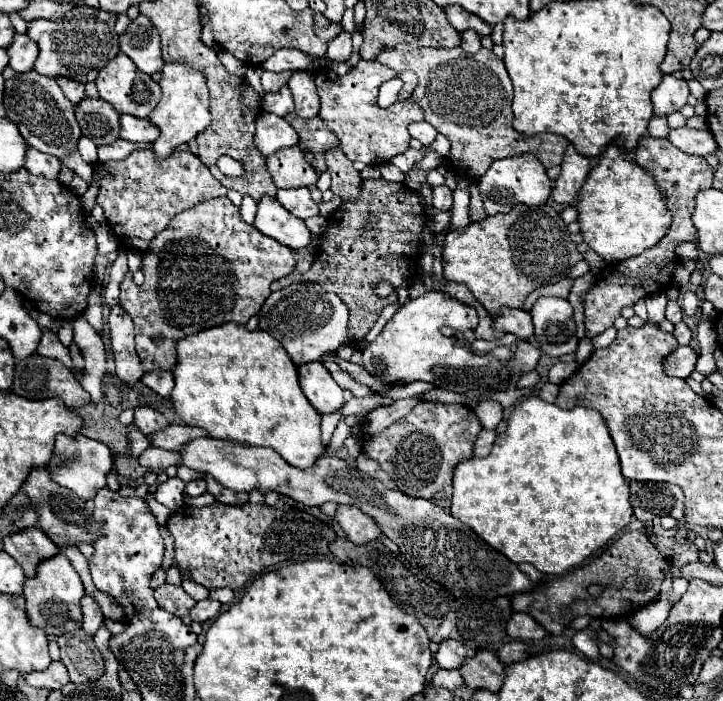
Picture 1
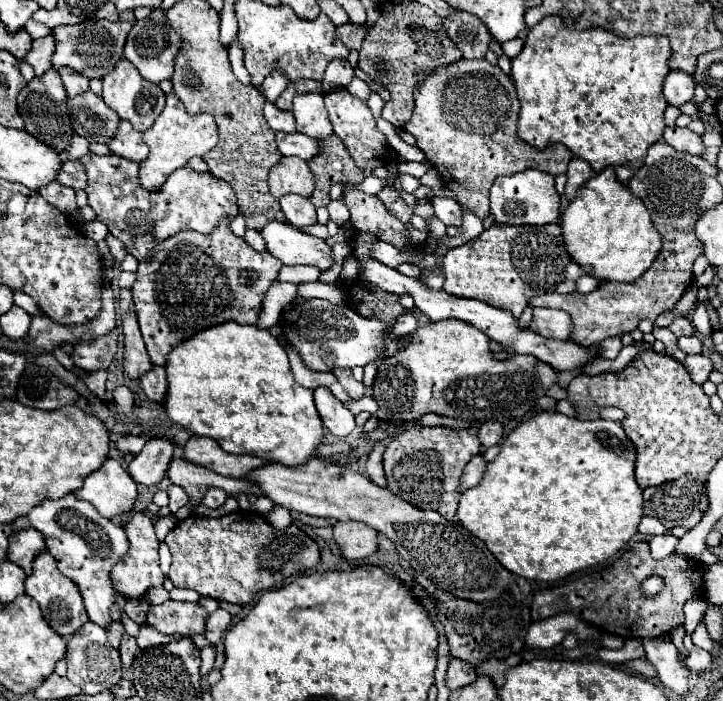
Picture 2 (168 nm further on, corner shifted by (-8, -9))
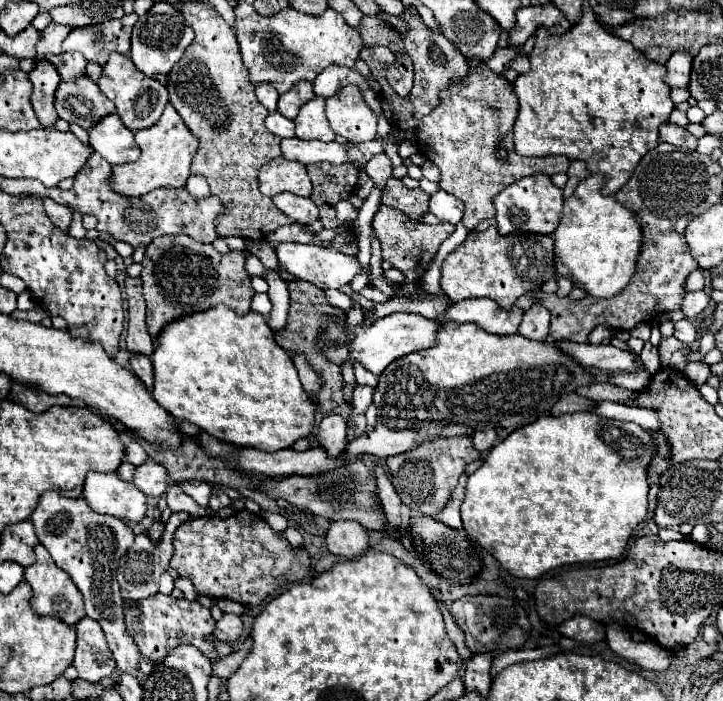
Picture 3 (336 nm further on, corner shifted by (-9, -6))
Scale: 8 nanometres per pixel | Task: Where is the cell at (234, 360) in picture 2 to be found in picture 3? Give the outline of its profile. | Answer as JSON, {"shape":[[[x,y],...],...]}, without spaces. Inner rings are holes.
{"shape":[[[218,305],[210,311],[184,315],[158,333],[150,359],[154,367],[154,399],[178,421],[190,421],[220,441],[236,447],[278,451],[290,447],[300,437],[308,437],[312,431],[316,405],[302,389],[292,359],[278,347],[266,317],[260,313],[248,311],[246,315],[238,315]]]}

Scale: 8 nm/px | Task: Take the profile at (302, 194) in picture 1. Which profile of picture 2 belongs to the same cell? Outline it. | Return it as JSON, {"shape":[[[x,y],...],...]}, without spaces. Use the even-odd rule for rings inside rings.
{"shape":[[[289,194],[283,196],[279,200],[281,210],[287,218],[287,222],[291,222],[295,228],[305,228],[317,222],[317,214],[315,214],[315,206],[309,202],[309,198],[297,196],[297,194]]]}

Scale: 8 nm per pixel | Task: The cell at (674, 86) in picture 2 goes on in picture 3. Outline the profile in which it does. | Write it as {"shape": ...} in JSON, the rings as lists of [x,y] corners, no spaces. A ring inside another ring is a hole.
{"shape":[[[674,51],[674,55],[670,55],[668,63],[666,63],[666,83],[670,87],[680,87],[686,89],[688,81],[690,81],[690,69],[692,69],[692,57],[688,51]]]}

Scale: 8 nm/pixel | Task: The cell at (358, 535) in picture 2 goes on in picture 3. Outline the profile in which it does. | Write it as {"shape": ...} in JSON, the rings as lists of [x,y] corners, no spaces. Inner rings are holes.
{"shape":[[[334,521],[326,533],[330,553],[352,559],[368,549],[368,531],[356,521]]]}

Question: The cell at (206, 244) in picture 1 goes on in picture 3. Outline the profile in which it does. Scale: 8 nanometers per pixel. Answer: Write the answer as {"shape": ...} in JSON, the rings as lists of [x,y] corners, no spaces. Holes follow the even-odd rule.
{"shape":[[[164,235],[162,239],[154,239],[154,243],[148,245],[144,261],[142,261],[142,281],[144,281],[144,297],[146,297],[146,323],[148,333],[156,337],[164,325],[170,321],[190,315],[194,311],[204,311],[210,307],[216,307],[218,303],[228,305],[238,315],[244,315],[250,311],[250,301],[254,295],[254,289],[250,287],[250,275],[244,269],[244,253],[230,251],[226,255],[220,255],[210,243],[198,243],[190,239],[188,235]]]}

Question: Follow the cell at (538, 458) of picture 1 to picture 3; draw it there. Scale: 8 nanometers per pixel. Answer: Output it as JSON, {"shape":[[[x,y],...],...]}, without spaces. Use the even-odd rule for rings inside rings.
{"shape":[[[592,411],[540,417],[496,443],[480,469],[468,477],[460,507],[464,529],[512,577],[536,579],[560,565],[618,559],[630,533],[648,513],[646,479],[652,455],[654,437],[636,423],[606,419]]]}

